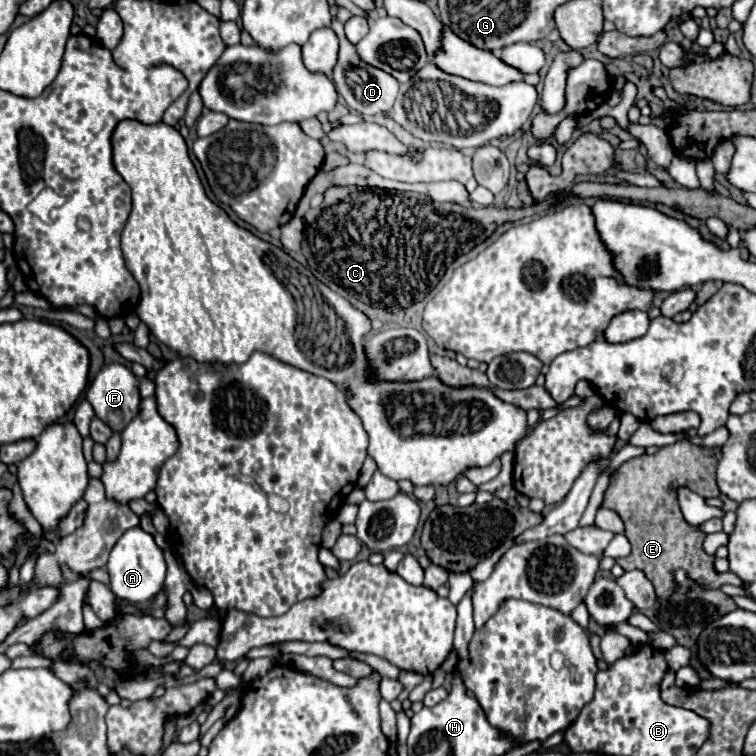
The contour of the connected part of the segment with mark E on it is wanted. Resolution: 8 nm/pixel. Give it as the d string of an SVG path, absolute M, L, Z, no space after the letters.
M680 440L672 446L660 448L658 454L654 456L644 454L644 458L642 456L632 458L610 474L610 484L604 492L602 508L614 510L624 520L626 526L624 536L632 544L630 556L618 558L616 564L620 564L624 570L642 570L646 578L654 584L656 594L660 598L666 598L672 592L674 586L672 572L676 568L682 568L702 588L720 588L722 584L744 586L744 582L738 580L738 576L734 576L732 572L726 574L714 572L712 568L714 558L702 550L704 532L698 532L684 520L676 502L678 486L688 486L690 490L694 490L704 498L720 496L720 490L716 486L718 458L720 458L720 448L706 450L690 444L688 440Z

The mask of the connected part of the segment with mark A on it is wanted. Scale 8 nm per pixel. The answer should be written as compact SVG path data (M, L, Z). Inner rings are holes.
M130 528L128 532L122 534L122 538L116 542L116 546L110 552L106 568L110 574L110 588L114 596L128 600L132 604L148 602L164 588L164 578L166 578L164 554L156 546L154 538L146 534L142 528Z

